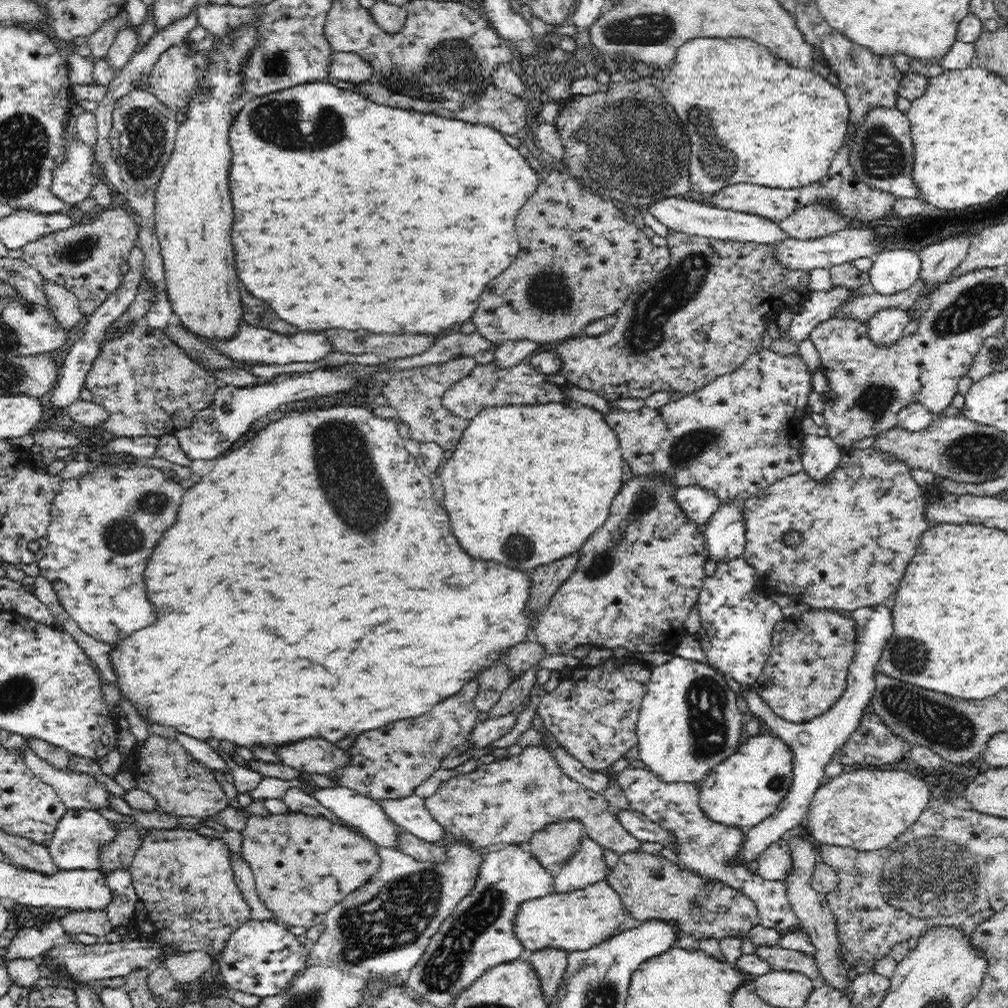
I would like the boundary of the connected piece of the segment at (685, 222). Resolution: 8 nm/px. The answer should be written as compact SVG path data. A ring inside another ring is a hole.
M670 198L659 201L649 210L652 215L666 224L668 229L682 231L686 234L717 238L718 240L734 240L736 242L756 242L758 244L780 245L791 238L791 235L775 220L764 218L756 214L721 210L708 204L696 202L688 198Z

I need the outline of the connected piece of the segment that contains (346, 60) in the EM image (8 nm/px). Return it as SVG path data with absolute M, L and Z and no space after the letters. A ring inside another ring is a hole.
M335 51L330 76L358 86L374 80L376 67L370 59L356 51Z

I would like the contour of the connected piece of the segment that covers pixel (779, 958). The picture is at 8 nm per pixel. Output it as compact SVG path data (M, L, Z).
M760 946L756 954L762 955L762 958L772 964L776 971L797 972L806 978L809 978L816 984L821 978L821 972L814 960L813 955L800 951L786 950L779 946L766 948Z

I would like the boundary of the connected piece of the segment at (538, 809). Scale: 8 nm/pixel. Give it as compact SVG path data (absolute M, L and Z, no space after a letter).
M541 745L524 747L516 756L505 753L496 762L478 764L472 772L454 772L450 778L442 780L436 786L436 790L423 800L424 806L442 828L456 837L470 839L476 847L484 847L499 842L526 846L534 831L543 829L548 824L574 820L583 824L585 833L590 840L597 842L604 848L610 848L617 854L628 849L639 848L639 840L621 827L601 792L595 792L577 780L566 776Z

